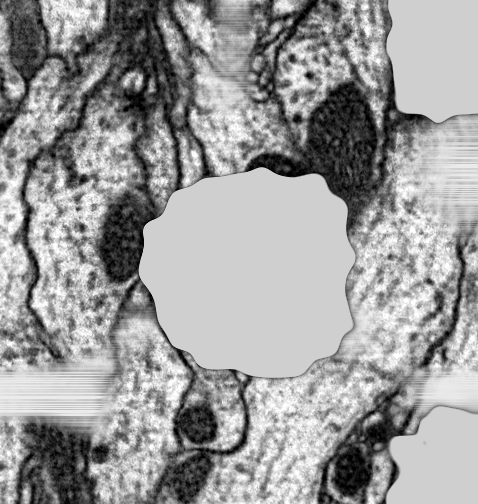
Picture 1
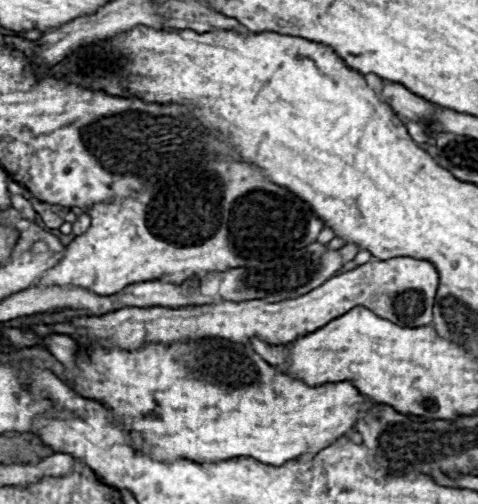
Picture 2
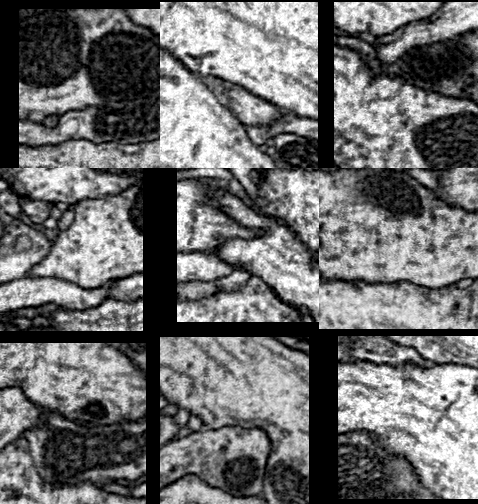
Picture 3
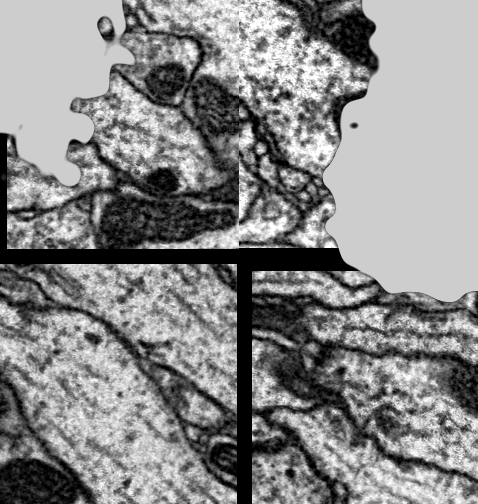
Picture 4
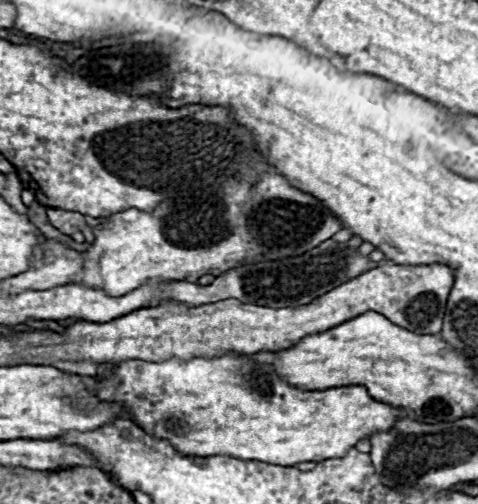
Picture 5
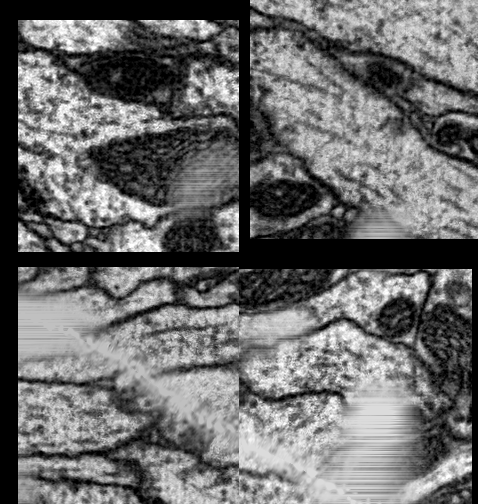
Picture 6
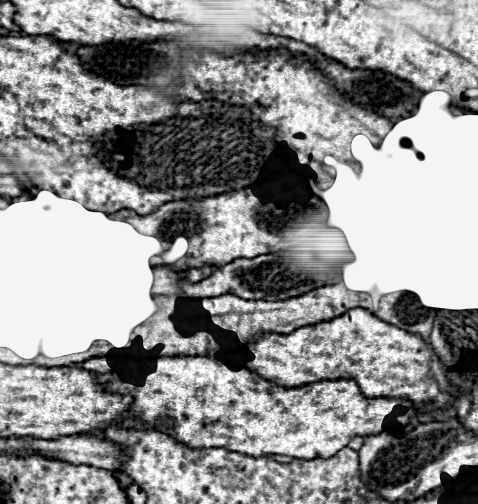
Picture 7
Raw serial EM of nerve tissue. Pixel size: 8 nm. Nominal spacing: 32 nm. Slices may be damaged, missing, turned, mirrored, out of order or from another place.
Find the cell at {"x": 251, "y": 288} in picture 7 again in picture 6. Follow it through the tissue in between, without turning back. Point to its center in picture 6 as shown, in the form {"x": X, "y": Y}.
{"x": 263, "y": 288}

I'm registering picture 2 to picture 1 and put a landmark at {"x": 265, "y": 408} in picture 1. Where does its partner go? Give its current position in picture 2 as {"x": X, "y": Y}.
{"x": 396, "y": 237}

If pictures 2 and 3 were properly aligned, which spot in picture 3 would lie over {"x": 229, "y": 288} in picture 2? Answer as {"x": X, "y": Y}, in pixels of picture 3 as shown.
{"x": 88, "y": 128}

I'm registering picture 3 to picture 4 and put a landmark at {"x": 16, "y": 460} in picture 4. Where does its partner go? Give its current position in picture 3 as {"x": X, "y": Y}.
{"x": 107, "y": 34}

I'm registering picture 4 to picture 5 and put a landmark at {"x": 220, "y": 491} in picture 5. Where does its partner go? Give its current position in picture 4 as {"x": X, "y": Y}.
{"x": 419, "y": 496}

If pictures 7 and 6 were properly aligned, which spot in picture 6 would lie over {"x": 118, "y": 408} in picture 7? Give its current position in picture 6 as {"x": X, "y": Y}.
{"x": 146, "y": 426}

